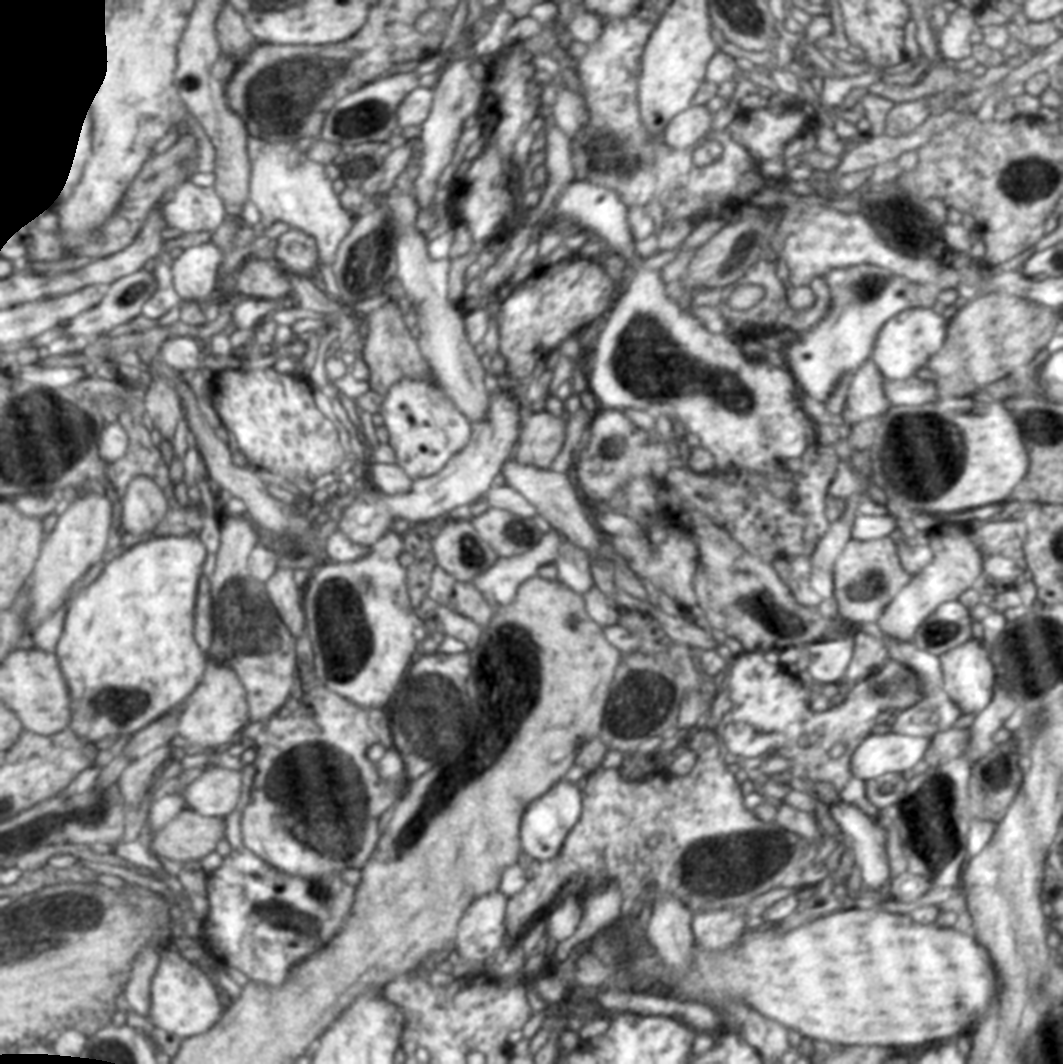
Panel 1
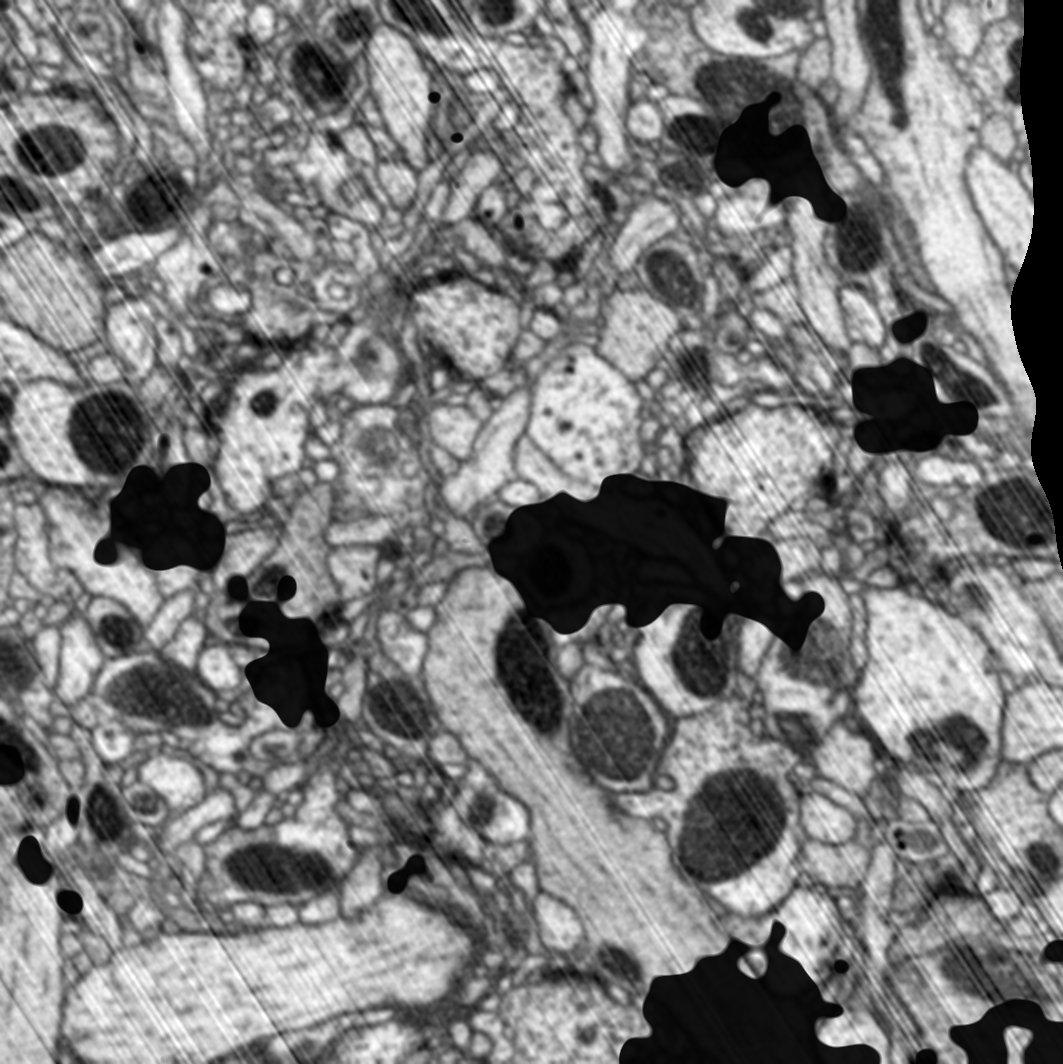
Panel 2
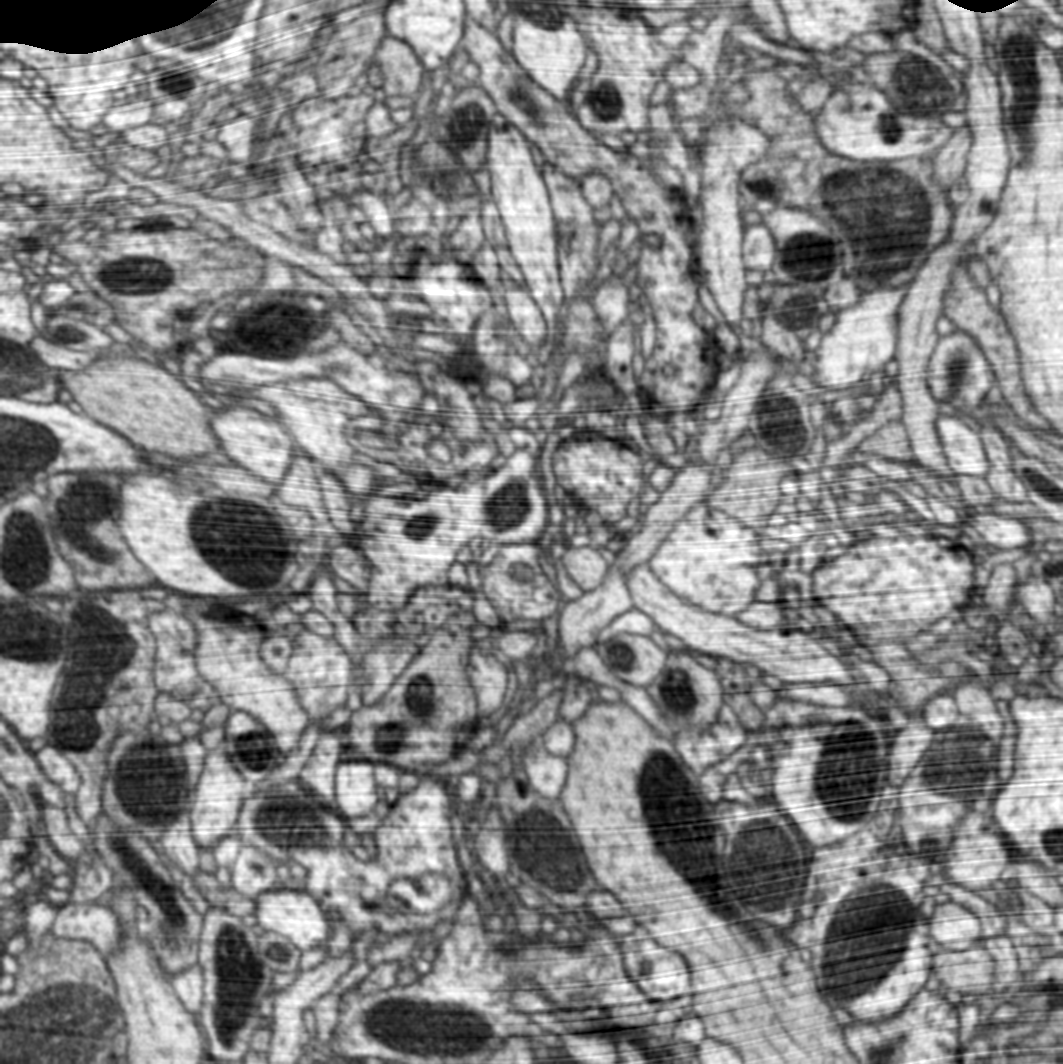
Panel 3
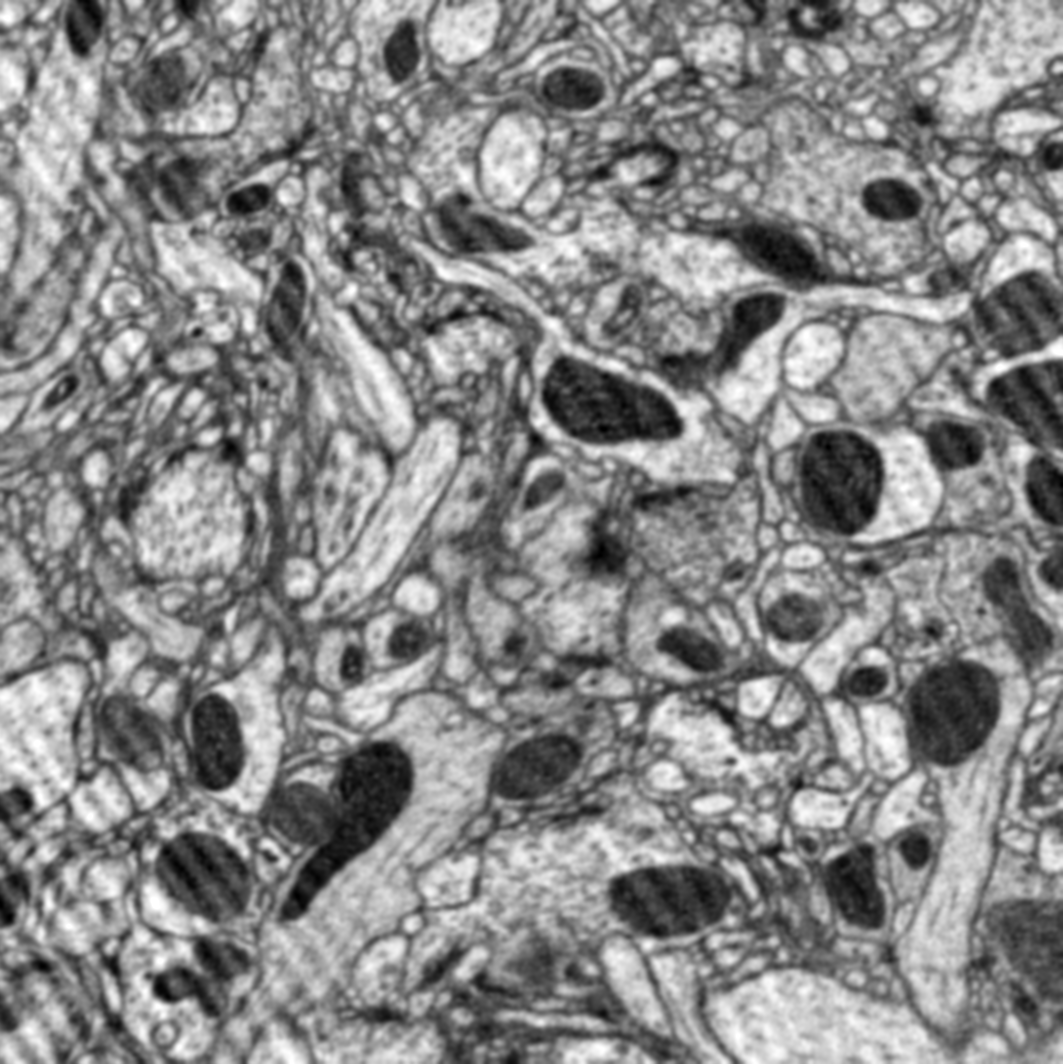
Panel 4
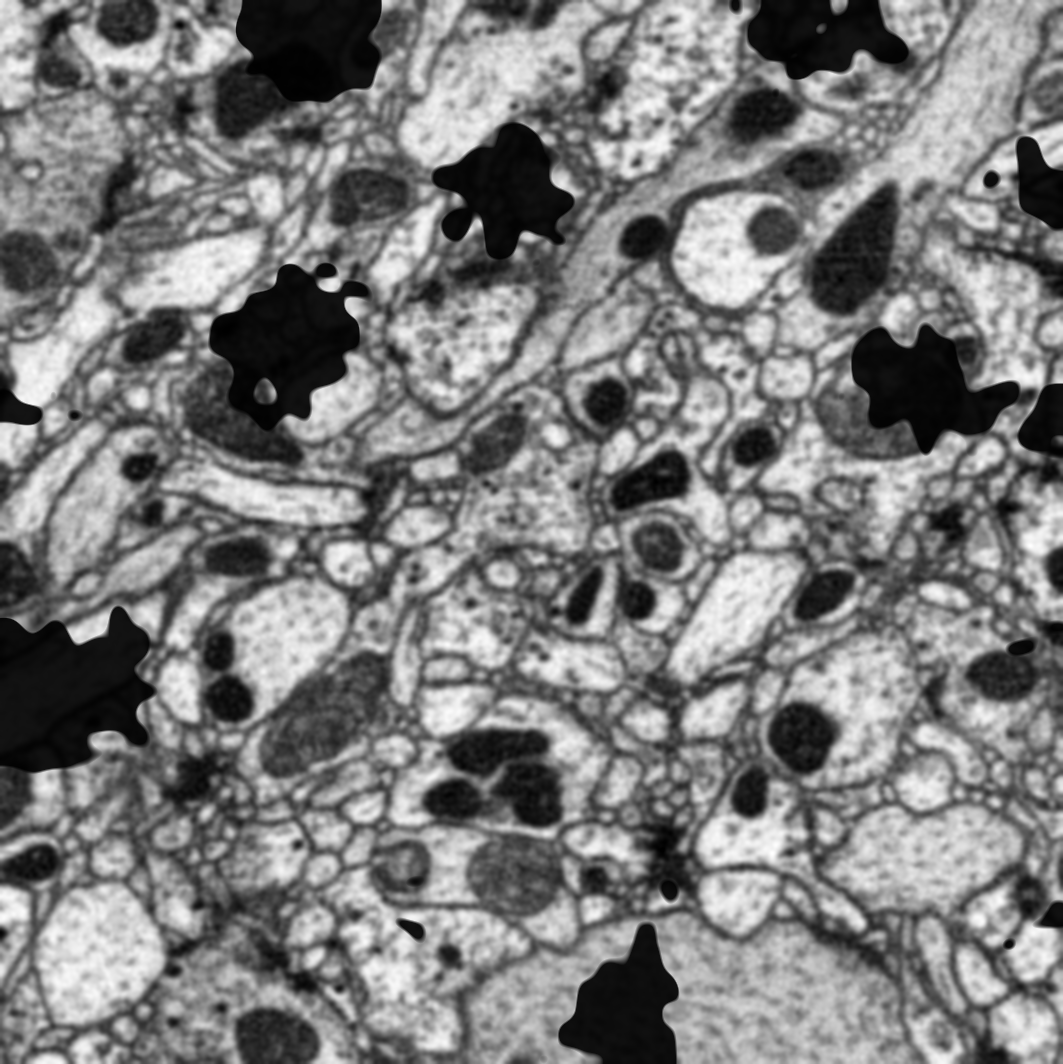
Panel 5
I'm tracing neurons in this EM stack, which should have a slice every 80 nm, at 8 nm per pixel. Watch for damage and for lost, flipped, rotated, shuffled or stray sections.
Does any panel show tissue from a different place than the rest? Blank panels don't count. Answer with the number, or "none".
5

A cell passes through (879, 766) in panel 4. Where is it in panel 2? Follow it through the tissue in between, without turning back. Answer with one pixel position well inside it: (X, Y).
(81, 658)

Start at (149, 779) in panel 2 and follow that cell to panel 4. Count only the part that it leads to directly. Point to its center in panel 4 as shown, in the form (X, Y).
(812, 808)

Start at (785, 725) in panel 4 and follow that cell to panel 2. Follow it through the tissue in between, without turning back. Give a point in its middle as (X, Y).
(189, 641)

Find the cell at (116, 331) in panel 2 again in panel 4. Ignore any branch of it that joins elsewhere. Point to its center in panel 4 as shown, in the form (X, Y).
(817, 350)

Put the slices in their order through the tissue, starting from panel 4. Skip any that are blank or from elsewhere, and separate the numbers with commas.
4, 1, 3, 2

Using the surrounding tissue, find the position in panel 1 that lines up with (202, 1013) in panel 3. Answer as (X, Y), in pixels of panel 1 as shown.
(965, 845)

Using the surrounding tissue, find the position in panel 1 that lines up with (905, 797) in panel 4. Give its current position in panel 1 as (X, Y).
(985, 733)

